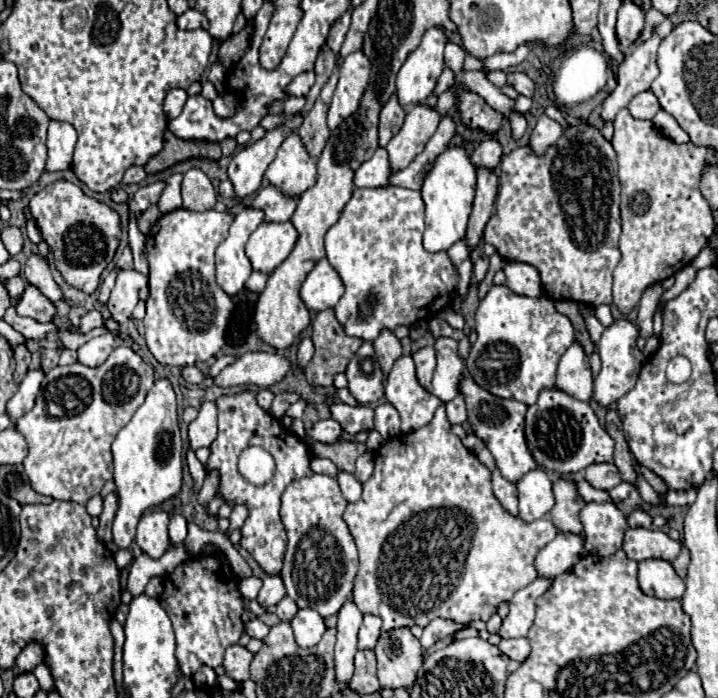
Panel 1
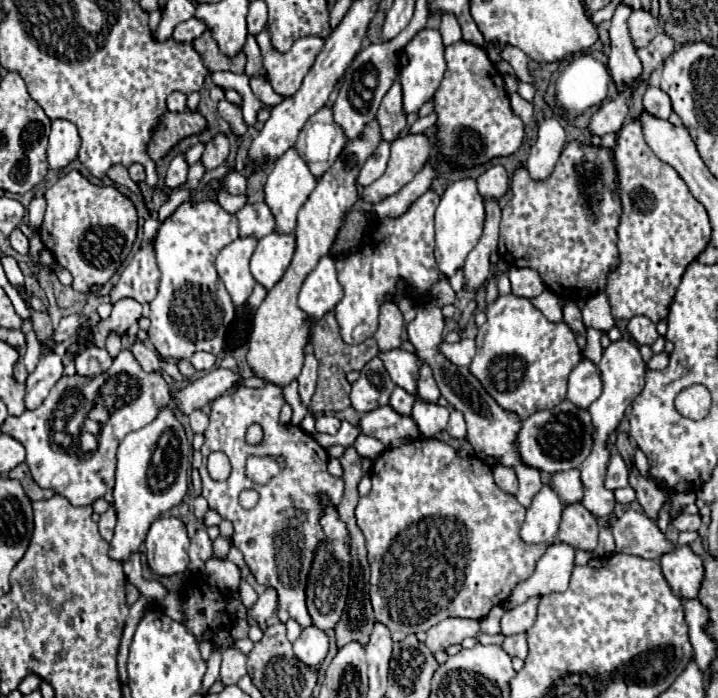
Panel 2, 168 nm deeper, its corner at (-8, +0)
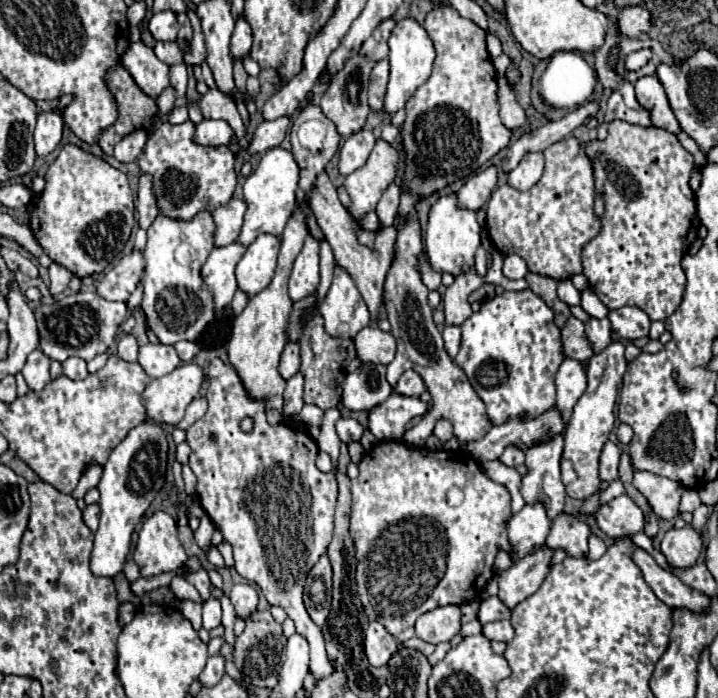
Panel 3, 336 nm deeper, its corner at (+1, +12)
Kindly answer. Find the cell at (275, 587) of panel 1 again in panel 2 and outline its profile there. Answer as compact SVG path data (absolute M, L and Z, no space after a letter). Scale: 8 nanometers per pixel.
M267 588L259 598L257 602L251 606L249 614L257 620L259 626L265 626L265 620L277 610L277 600L275 600L275 590L273 588Z

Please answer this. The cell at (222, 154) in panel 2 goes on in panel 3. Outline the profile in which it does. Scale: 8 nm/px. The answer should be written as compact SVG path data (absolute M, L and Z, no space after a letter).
M210 90L208 94L204 94L202 102L200 102L200 110L204 114L204 118L212 118L212 120L228 120L228 123L235 129L236 136L244 136L244 123L236 110L234 100L230 100L230 96L222 96L220 90Z

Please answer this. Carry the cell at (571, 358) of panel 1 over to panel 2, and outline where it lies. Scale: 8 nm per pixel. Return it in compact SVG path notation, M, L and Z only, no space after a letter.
M583 358L569 374L567 400L577 408L589 408L601 396L601 386L599 368L591 360Z

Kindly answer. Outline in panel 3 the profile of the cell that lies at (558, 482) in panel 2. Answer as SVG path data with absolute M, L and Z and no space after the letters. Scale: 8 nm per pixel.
M556 436L526 450L528 472L522 478L520 492L528 504L542 502L550 520L562 512L566 498L566 486L560 478L562 448L562 436Z

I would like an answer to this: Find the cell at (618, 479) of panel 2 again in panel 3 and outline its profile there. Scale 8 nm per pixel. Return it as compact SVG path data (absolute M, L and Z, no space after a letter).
M608 440L600 454L600 478L604 482L612 482L618 478L618 462L620 462L620 448Z

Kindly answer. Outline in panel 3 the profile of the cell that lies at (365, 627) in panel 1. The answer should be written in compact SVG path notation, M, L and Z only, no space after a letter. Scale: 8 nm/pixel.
M372 620L368 630L366 630L366 636L364 636L364 652L366 652L366 658L368 662L374 666L374 668L380 668L388 662L390 654L396 650L398 642L394 640L392 634L388 634L388 630Z

